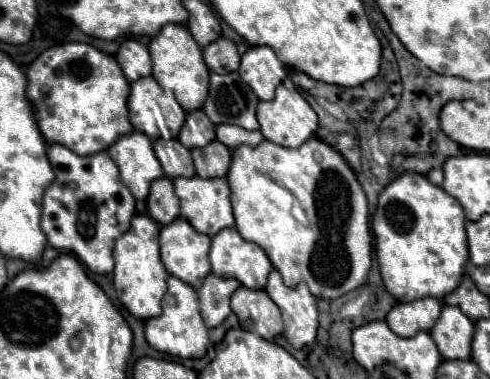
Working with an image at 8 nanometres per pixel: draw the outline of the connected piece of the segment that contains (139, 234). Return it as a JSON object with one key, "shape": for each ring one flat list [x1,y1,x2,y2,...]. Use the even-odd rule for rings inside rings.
{"shape":[[136,214,132,218,130,230,114,242,114,288,120,302,128,308,128,312,140,320,154,318,162,312,162,296,166,292,168,272,160,260,158,232,158,222,154,222,146,214]]}

